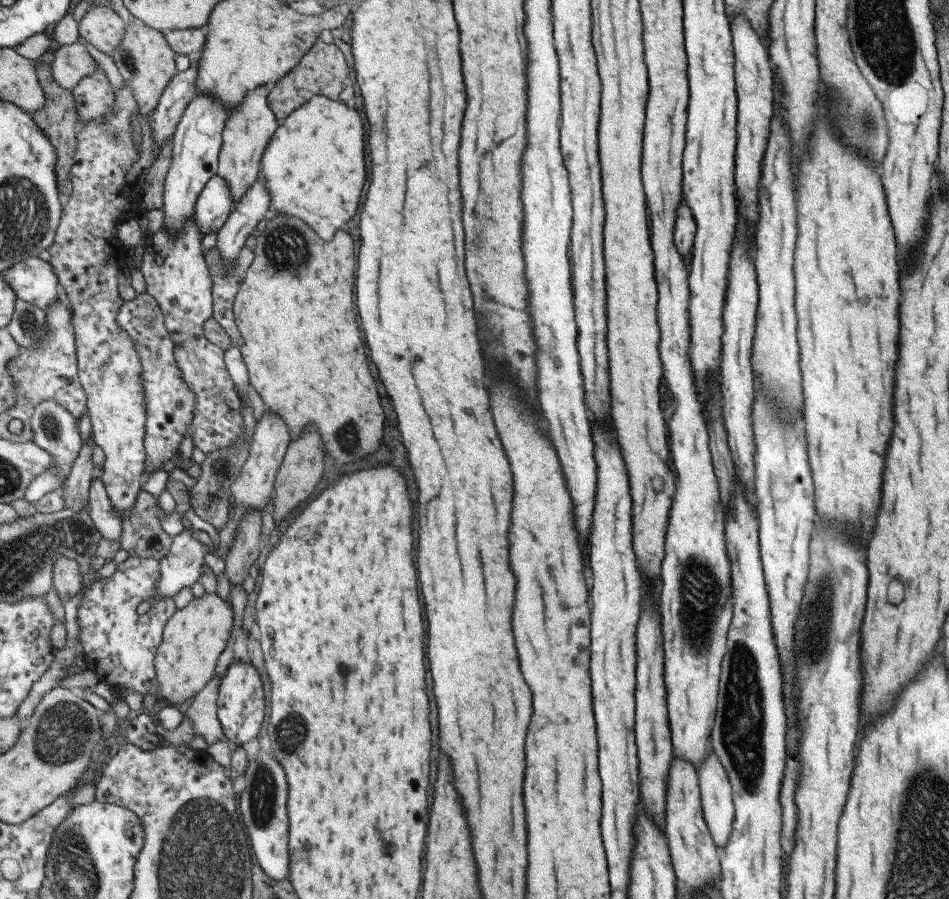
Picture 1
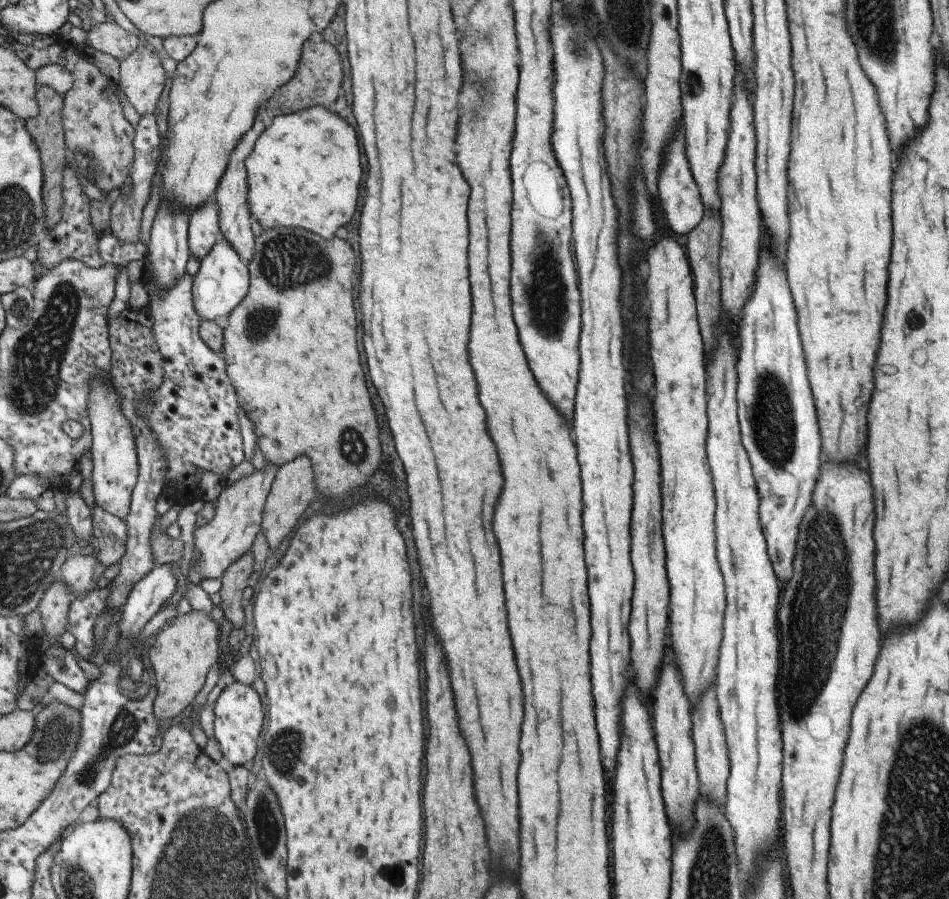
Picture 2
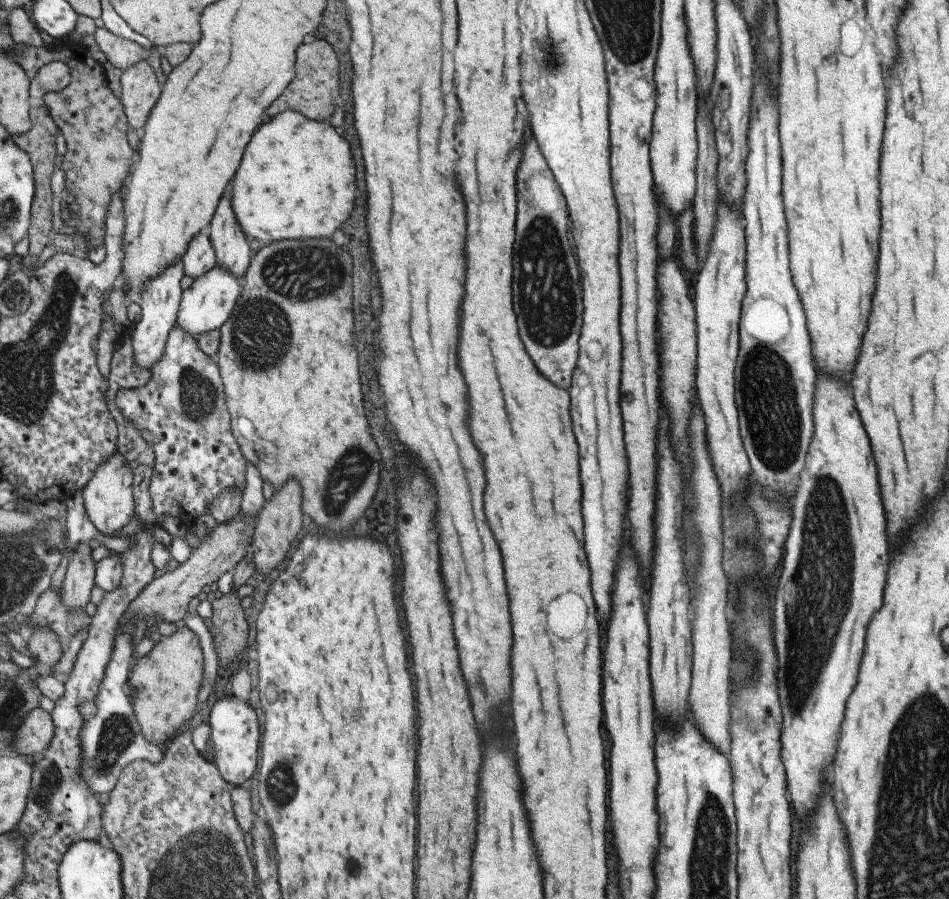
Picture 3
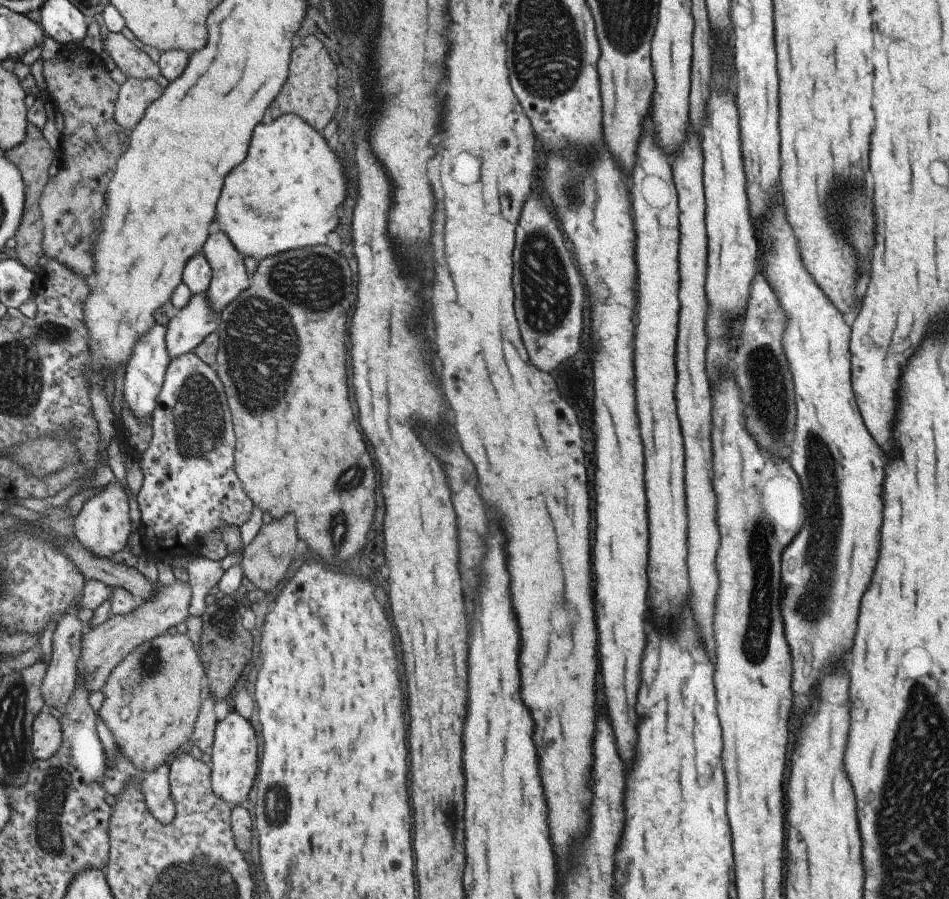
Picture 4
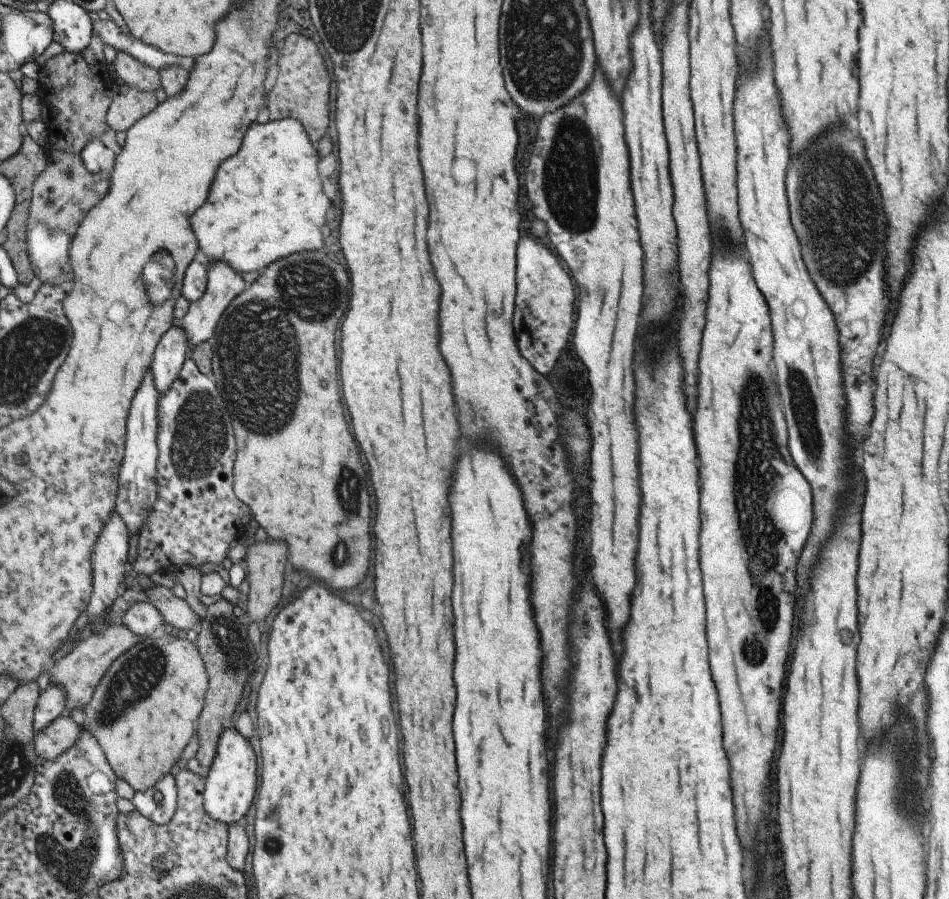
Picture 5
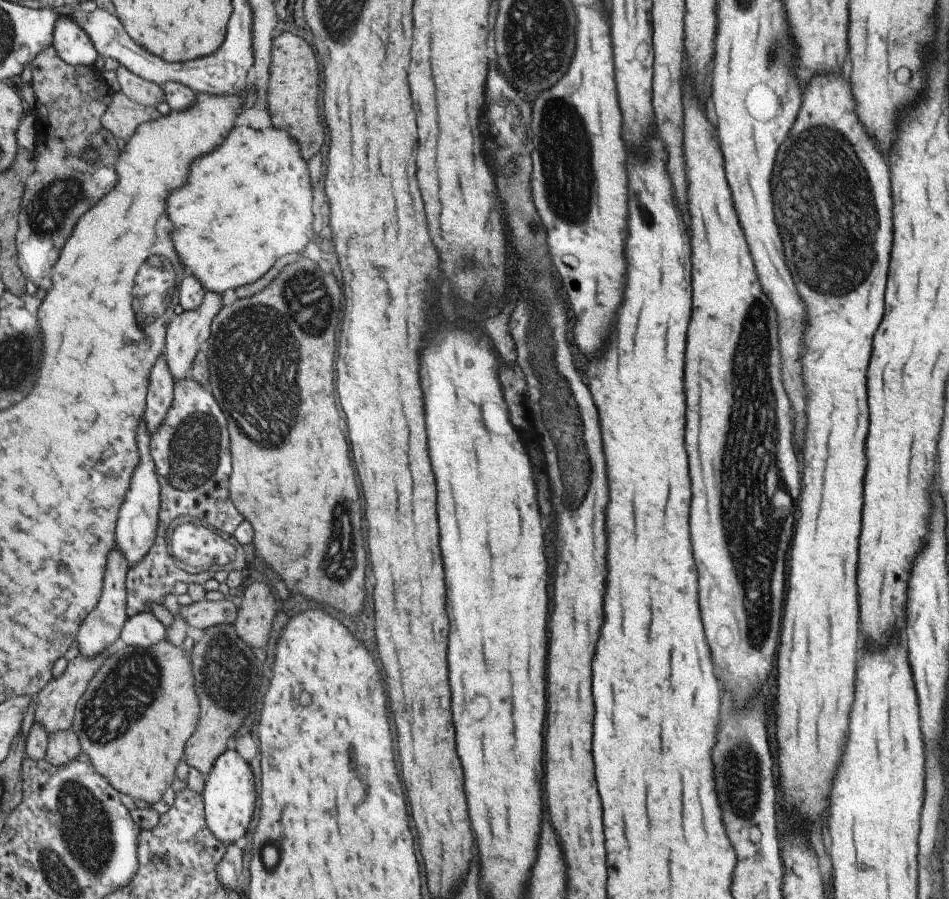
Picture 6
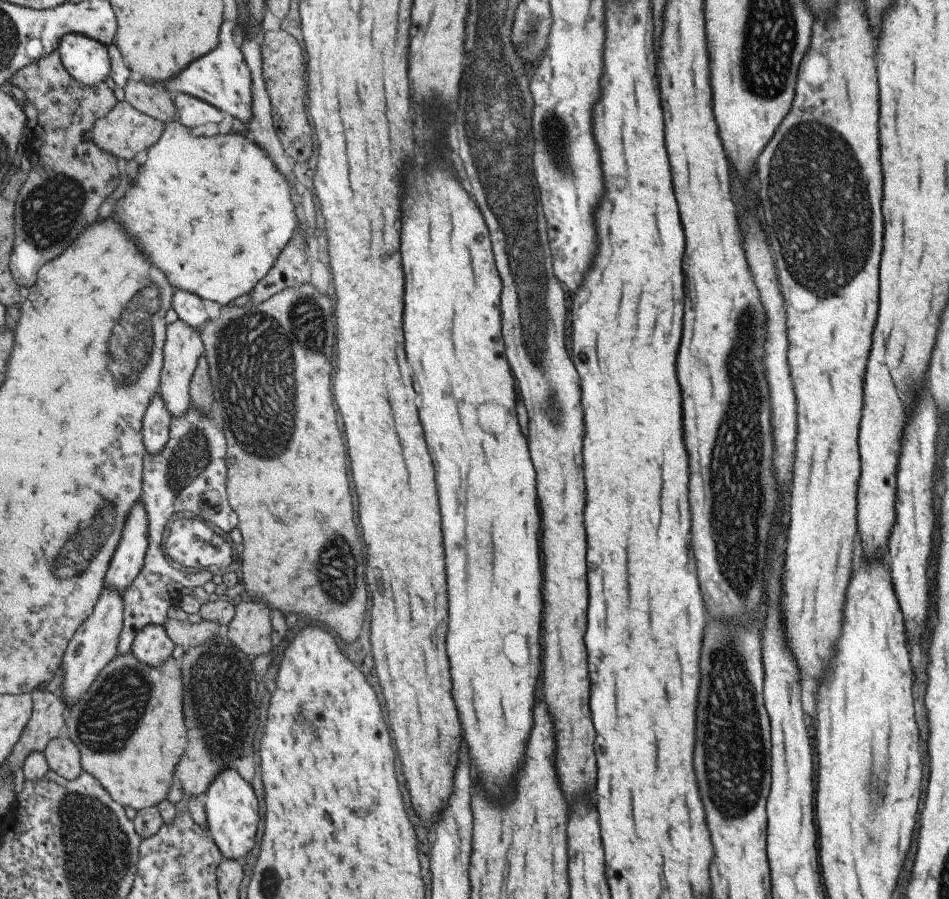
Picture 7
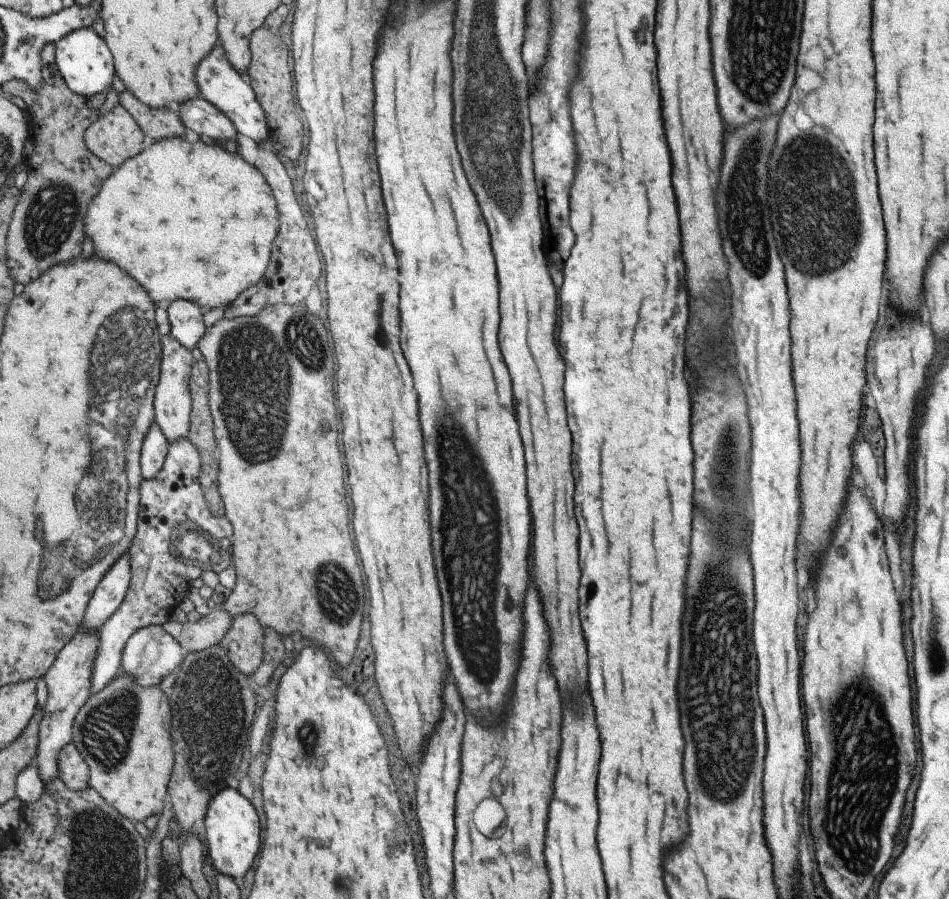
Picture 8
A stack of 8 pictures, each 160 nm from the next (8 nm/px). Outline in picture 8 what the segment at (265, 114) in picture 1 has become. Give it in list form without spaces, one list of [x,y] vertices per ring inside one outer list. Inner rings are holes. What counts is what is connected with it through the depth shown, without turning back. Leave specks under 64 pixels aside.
[[[171,332],[162,336],[162,372],[154,400],[156,421],[167,435],[171,443],[185,439],[190,434],[192,423],[192,390],[189,389],[191,382],[191,370],[193,370],[193,352]]]

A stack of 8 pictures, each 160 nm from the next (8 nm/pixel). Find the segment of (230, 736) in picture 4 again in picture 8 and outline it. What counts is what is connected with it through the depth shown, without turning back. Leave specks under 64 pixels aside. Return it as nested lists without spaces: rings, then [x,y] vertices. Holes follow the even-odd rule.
[[[222,788],[209,802],[206,819],[199,828],[207,843],[211,864],[219,873],[234,878],[243,876],[257,856],[259,850],[259,824],[257,814],[249,800],[237,789]]]

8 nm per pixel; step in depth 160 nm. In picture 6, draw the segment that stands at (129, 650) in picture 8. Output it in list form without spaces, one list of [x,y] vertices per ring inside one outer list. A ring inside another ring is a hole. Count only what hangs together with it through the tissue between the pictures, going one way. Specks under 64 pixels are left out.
[[[141,612],[130,618],[123,628],[122,639],[129,646],[153,648],[166,638],[166,627],[151,612]]]

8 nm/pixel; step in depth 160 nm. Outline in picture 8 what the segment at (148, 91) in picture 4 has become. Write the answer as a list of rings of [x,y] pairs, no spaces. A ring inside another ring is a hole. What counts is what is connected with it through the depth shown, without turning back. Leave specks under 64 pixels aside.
[[[121,103],[87,129],[85,140],[91,152],[116,168],[149,144],[138,120]]]

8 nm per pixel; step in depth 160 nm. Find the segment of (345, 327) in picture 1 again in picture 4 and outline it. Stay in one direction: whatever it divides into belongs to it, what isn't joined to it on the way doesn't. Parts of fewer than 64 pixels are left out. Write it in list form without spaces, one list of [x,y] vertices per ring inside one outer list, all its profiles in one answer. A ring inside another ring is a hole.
[[[313,246],[313,248],[291,249],[280,252],[266,259],[261,259],[251,276],[250,285],[241,291],[229,304],[219,312],[221,320],[217,333],[219,335],[218,352],[215,355],[215,368],[219,380],[222,381],[229,402],[232,429],[234,430],[234,468],[246,495],[250,497],[255,506],[267,511],[273,519],[293,512],[296,522],[296,533],[299,539],[307,542],[307,546],[319,554],[325,562],[337,564],[351,558],[365,542],[365,532],[373,518],[373,492],[375,492],[375,468],[367,454],[367,446],[361,440],[361,432],[357,420],[351,412],[351,404],[347,398],[347,376],[345,376],[345,322],[347,312],[351,310],[349,304],[351,294],[351,272],[343,256],[335,254],[329,246]]]

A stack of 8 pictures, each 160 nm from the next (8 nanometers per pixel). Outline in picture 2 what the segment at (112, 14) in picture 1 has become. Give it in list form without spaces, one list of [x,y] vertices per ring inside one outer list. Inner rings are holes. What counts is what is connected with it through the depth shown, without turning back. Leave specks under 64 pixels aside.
[[[115,21],[94,22],[88,32],[88,44],[94,50],[109,54],[119,62],[138,50],[141,38],[121,28]]]

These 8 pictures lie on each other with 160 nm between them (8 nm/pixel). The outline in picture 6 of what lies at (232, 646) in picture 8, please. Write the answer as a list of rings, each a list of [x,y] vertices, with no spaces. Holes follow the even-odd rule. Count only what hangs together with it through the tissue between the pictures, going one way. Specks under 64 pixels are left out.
[[[251,582],[245,588],[241,606],[237,610],[234,629],[243,644],[250,649],[253,646],[267,644],[269,628],[276,614],[275,598],[267,584]]]

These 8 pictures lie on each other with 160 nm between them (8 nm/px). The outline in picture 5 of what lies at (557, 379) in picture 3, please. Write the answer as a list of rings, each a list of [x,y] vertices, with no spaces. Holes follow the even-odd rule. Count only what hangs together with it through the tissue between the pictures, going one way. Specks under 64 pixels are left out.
[[[523,234],[517,244],[515,262],[515,308],[513,330],[517,338],[519,354],[537,370],[549,372],[557,362],[561,350],[567,344],[567,336],[573,328],[573,302],[575,292],[571,276],[563,270],[557,256],[549,252],[541,242]]]

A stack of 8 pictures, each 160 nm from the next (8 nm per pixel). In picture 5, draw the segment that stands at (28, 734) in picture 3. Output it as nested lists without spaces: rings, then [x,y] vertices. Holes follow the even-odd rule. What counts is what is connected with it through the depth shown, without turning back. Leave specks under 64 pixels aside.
[[[64,714],[45,730],[34,736],[36,755],[47,761],[58,760],[69,748],[78,743],[82,735],[80,717]]]

